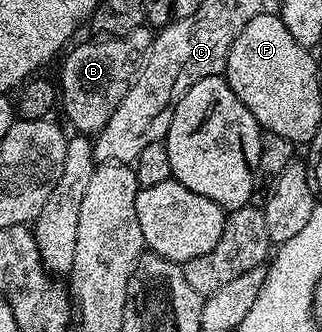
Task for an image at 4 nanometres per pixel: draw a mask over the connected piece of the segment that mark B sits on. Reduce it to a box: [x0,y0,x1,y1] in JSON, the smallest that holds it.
[57,27,152,135]

